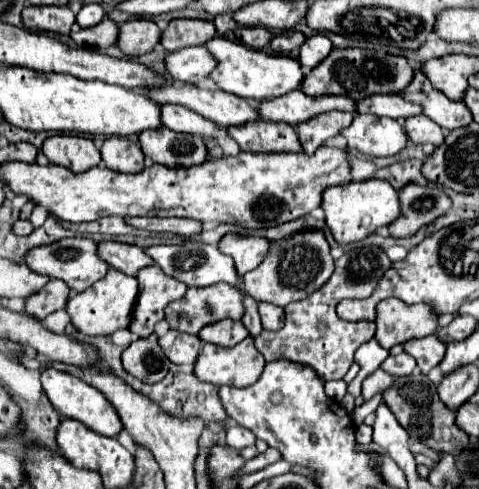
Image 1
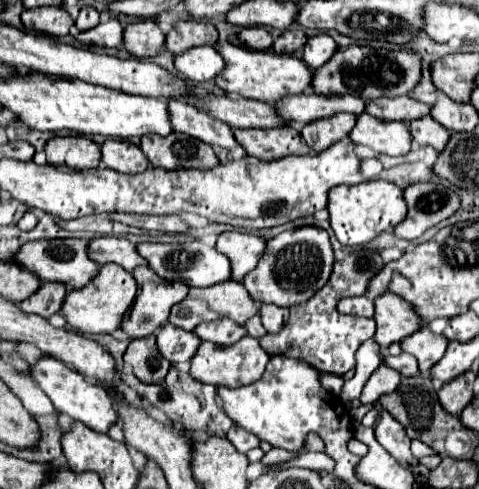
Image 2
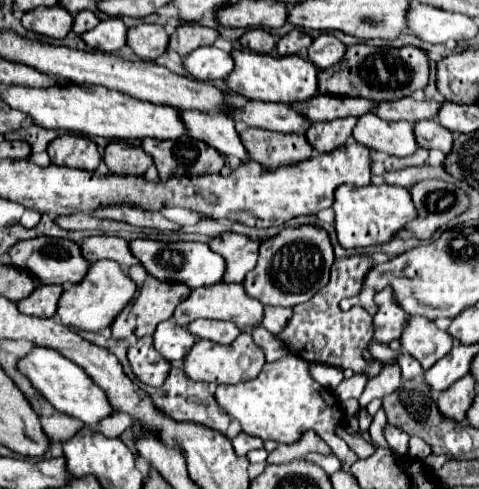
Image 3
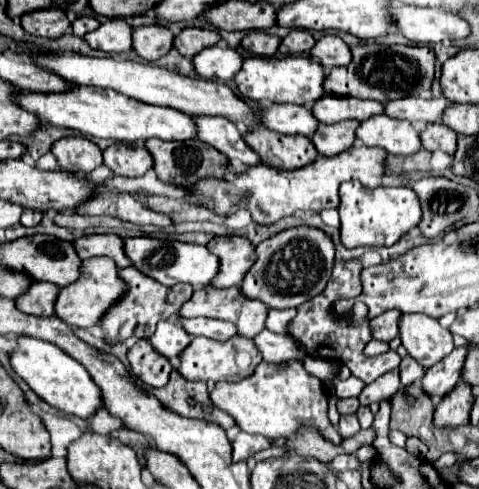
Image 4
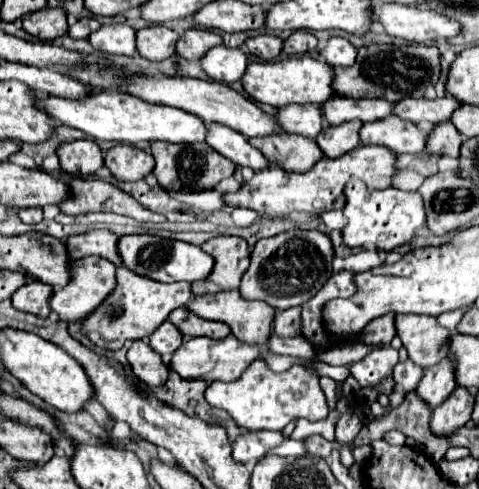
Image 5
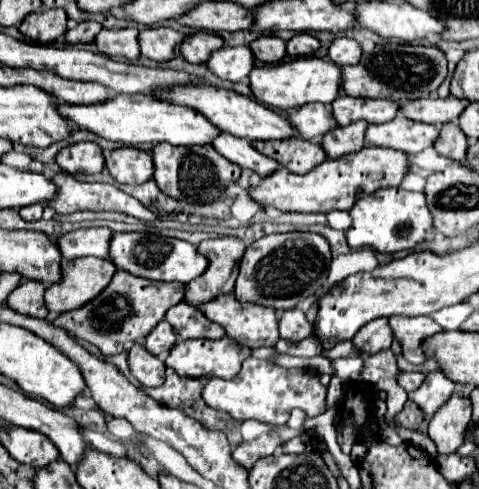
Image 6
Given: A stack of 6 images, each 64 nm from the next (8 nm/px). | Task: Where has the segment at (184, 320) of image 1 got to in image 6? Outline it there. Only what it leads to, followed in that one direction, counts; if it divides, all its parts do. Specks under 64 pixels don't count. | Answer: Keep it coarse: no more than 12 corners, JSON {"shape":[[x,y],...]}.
{"shape":[[232,294],[202,304],[242,346],[274,348],[274,308],[240,304]]}

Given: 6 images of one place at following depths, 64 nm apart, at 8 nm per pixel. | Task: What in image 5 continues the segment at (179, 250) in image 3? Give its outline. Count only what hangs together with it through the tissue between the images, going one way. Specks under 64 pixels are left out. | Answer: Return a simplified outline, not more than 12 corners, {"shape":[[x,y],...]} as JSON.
{"shape":[[150,234],[118,240],[122,264],[158,282],[212,270],[200,246]]}

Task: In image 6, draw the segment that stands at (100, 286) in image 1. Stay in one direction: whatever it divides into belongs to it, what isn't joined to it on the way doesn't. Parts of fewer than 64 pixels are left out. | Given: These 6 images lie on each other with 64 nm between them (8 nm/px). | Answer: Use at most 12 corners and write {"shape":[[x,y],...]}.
{"shape":[[102,258],[62,260],[50,312],[80,308],[108,286],[116,268]]}

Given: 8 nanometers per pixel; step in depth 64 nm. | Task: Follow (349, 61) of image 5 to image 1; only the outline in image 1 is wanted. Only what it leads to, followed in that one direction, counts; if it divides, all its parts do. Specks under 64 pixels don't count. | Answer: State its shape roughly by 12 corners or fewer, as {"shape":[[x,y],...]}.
{"shape":[[324,34],[306,38],[298,58],[304,74],[332,52]]}

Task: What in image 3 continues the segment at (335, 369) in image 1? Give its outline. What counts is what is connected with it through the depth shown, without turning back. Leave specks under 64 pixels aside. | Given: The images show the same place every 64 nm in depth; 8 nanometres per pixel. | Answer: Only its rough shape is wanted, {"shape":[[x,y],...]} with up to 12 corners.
{"shape":[[366,254],[338,258],[330,282],[294,308],[278,336],[290,352],[378,376],[362,350],[373,317],[340,310],[372,268]]}

